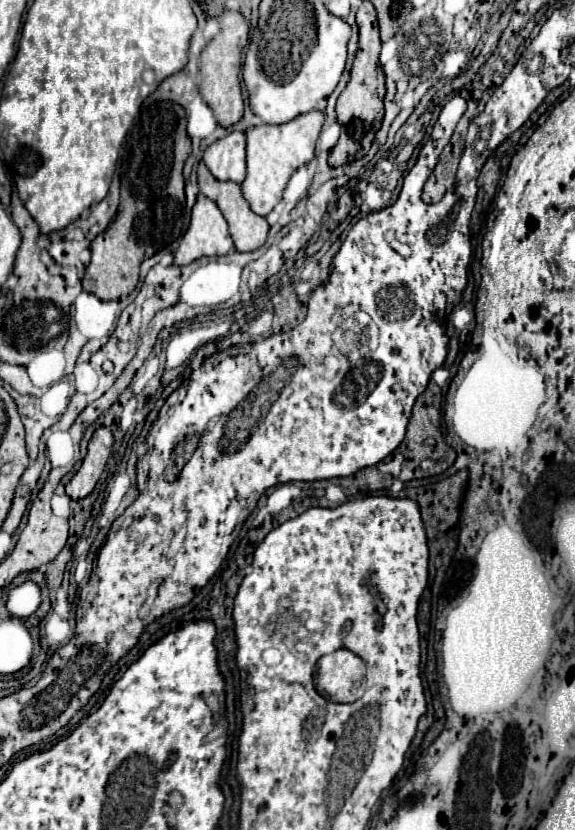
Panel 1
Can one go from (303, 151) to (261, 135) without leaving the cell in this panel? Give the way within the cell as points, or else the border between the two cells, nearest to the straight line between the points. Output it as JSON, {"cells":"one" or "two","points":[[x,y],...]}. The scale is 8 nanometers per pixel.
{"cells":"one","points":[[281,149]]}

